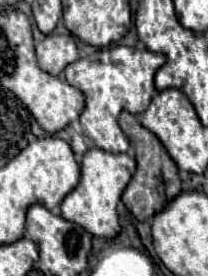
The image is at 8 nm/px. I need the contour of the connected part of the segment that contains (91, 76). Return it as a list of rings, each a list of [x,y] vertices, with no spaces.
[[[114,45],[97,50],[85,60],[77,60],[65,68],[65,78],[71,86],[83,92],[85,110],[81,112],[83,134],[93,140],[93,144],[105,152],[127,152],[129,140],[121,132],[117,118],[123,110],[133,114],[145,112],[153,96],[153,78],[155,72],[165,64],[163,54],[155,54],[149,50],[137,50],[129,46]]]

